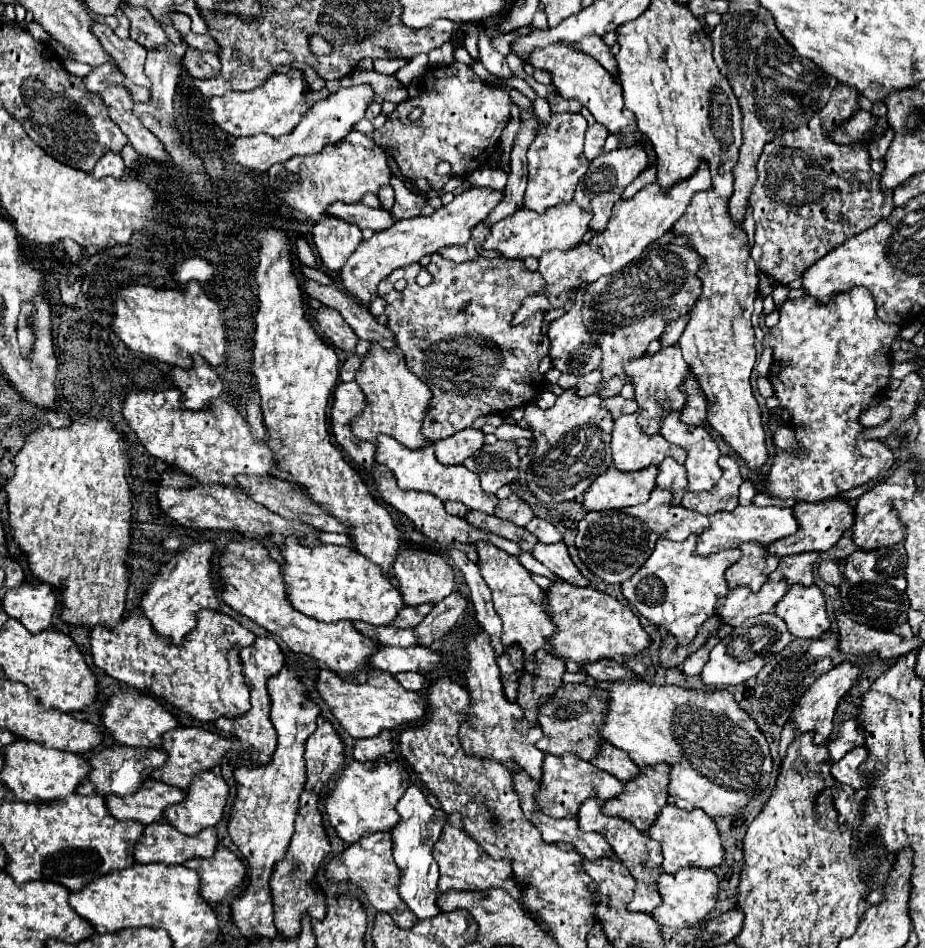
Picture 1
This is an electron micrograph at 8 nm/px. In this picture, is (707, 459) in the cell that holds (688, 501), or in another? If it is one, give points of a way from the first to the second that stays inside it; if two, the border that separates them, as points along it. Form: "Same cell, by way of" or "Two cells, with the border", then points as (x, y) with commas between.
Two cells, with the border (689, 491), (696, 493), (710, 491), (718, 483), (723, 475), (723, 469), (718, 465), (718, 459), (721, 456)

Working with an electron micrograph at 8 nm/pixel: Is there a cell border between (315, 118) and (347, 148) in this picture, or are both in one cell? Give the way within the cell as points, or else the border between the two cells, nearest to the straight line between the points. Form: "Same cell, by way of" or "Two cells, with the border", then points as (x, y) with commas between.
Two cells, with the border (283, 163), (292, 157), (308, 156), (322, 152), (322, 149), (327, 144), (338, 143), (338, 141), (345, 139), (350, 134), (350, 131), (353, 131)

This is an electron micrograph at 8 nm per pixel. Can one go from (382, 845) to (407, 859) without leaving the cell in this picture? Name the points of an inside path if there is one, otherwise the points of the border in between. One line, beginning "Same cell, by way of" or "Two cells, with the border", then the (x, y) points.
Two cells, with the border (391, 831), (394, 861), (396, 861), (401, 869), (399, 892), (406, 905), (419, 920)

